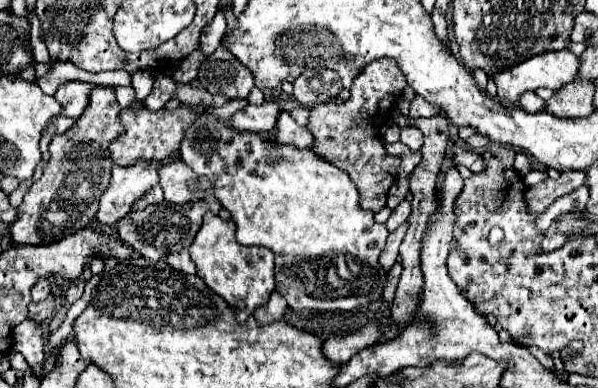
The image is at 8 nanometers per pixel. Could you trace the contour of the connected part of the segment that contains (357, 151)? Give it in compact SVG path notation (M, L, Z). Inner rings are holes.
M391 58L373 60L353 80L351 98L347 102L343 104L325 102L321 106L311 108L309 114L309 130L315 136L313 150L321 158L325 158L333 166L349 174L349 178L359 188L359 204L371 212L379 212L385 206L389 188L399 168L399 158L385 152L383 138L379 136L379 126L383 124L383 112L379 108L379 102L397 100L405 86L407 82L401 70L397 68L395 60Z

